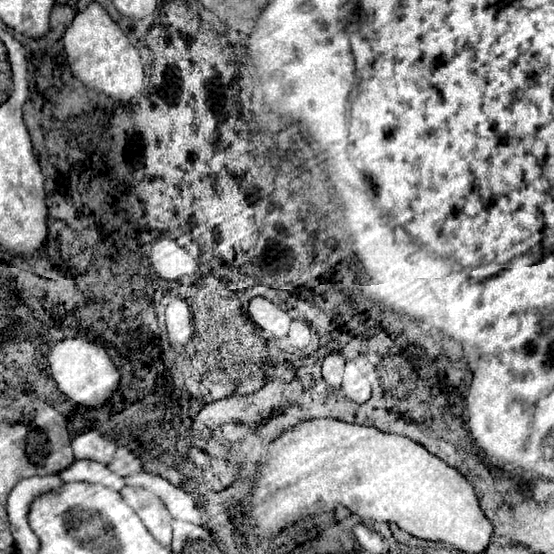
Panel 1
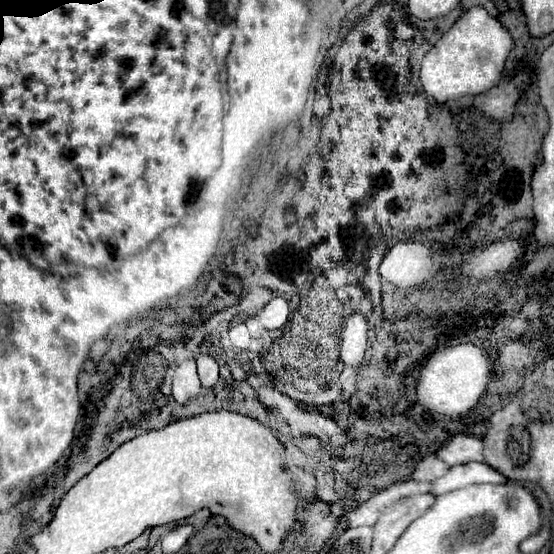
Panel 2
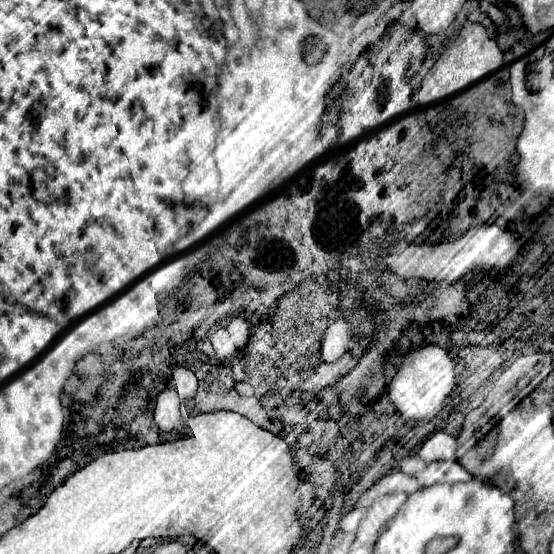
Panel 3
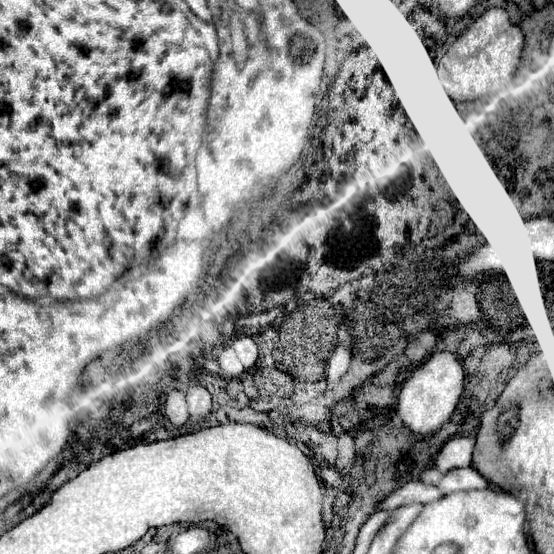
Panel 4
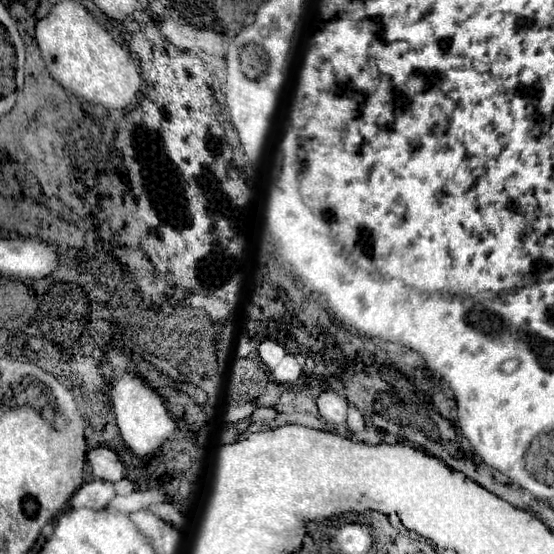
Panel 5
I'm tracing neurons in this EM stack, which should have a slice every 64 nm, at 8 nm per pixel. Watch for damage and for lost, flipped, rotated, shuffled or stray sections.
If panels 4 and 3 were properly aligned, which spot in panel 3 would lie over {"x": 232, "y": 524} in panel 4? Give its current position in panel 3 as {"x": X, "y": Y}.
{"x": 213, "y": 540}

